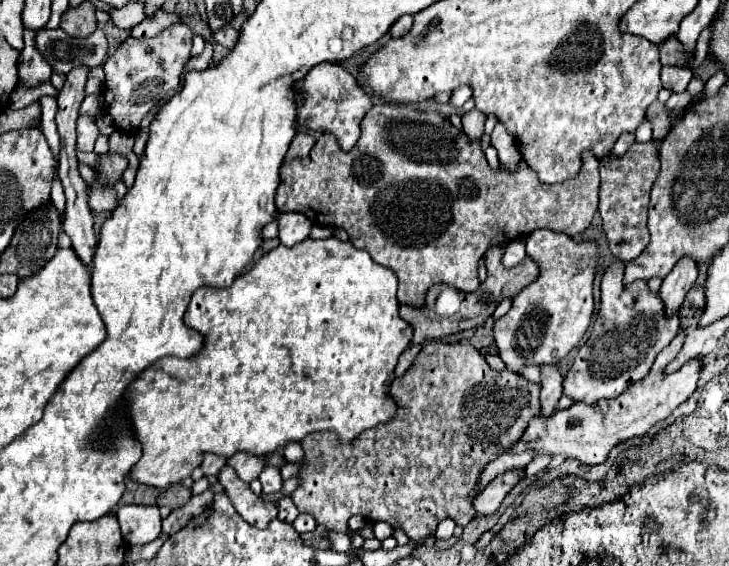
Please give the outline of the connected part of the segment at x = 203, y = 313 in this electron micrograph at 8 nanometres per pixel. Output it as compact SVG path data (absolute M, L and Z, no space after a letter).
M335 237L305 239L293 247L279 245L273 251L265 253L247 271L247 275L241 273L241 277L235 277L229 289L197 289L197 293L193 293L191 297L189 309L185 311L185 325L205 335L205 349L197 353L197 359L193 357L189 361L181 361L179 357L165 357L161 359L161 365L153 365L153 369L145 369L145 373L141 373L141 377L137 377L133 385L129 385L129 405L125 405L125 419L129 421L133 435L141 441L142 449L141 458L129 471L129 477L149 487L167 489L169 485L175 485L185 477L191 477L193 469L201 465L205 453L215 453L223 457L231 457L237 451L273 453L285 447L287 441L301 441L305 435L313 431L335 431L343 443L349 443L365 429L373 429L375 425L389 421L395 415L397 405L387 395L387 391L391 381L395 379L393 369L397 365L397 357L407 349L413 333L411 325L405 323L397 311L399 311L399 301L397 301L395 273L375 263L367 251L355 249L351 241L343 243Z

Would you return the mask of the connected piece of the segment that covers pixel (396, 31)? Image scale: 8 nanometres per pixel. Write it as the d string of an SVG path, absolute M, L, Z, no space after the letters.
M403 15L399 21L393 23L393 27L389 31L391 37L403 37L411 29L411 23L413 23L413 17L411 15Z

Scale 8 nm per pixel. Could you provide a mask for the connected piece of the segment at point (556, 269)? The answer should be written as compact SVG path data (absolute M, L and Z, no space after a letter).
M537 229L527 237L527 255L533 257L539 267L541 275L521 289L517 297L513 297L511 309L493 323L493 337L499 347L499 357L507 365L507 369L521 373L527 365L543 365L543 363L559 363L585 335L591 315L593 315L593 277L597 265L597 245L595 243L575 243L565 233Z

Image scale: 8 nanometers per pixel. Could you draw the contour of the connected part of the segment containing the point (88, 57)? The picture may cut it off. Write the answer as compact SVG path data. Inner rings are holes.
M39 29L35 43L47 63L59 73L69 73L77 65L91 69L107 57L107 37L101 29L89 37L69 37L63 29Z

